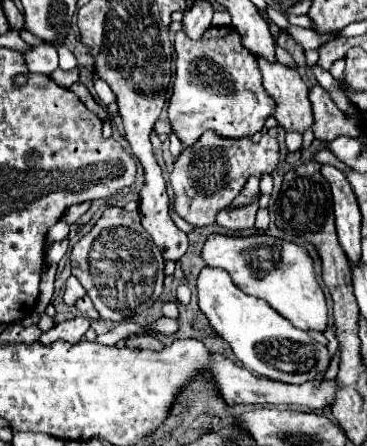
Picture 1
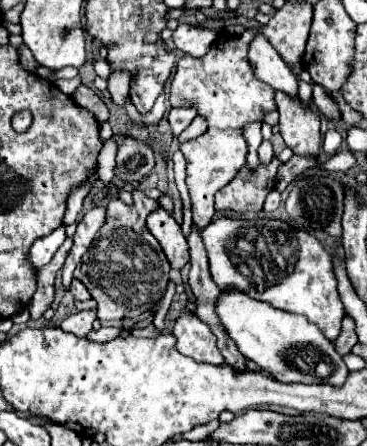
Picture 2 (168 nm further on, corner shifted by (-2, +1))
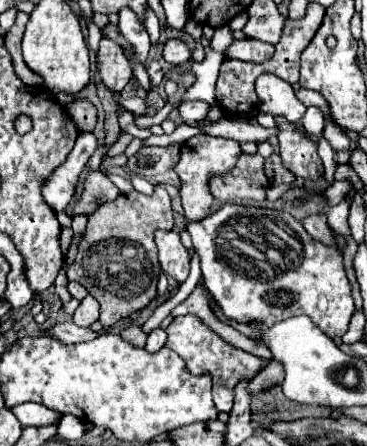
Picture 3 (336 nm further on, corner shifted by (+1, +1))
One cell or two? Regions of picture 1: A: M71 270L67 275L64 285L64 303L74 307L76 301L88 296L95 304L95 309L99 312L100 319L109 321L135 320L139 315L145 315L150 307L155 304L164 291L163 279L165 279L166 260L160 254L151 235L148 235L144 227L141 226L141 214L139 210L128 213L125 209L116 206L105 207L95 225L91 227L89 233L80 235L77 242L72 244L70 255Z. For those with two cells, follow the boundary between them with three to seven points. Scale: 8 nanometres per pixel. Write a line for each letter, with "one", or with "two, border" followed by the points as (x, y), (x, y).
A: two, border (70, 273), (79, 281), (86, 295)

